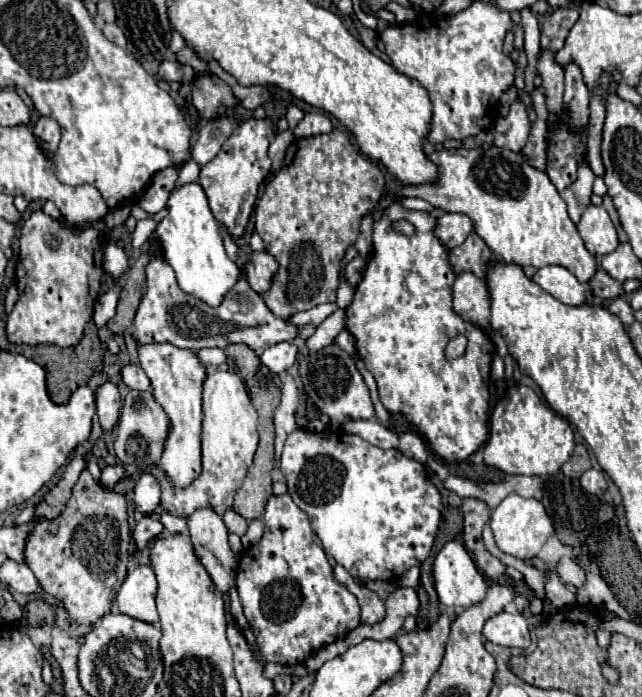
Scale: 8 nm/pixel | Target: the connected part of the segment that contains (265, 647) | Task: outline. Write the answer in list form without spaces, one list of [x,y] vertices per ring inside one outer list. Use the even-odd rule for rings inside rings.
[[[288,493],[270,495],[264,511],[264,537],[258,545],[242,553],[236,589],[244,607],[244,615],[256,635],[258,647],[270,663],[294,667],[316,653],[320,647],[334,643],[338,637],[348,635],[348,631],[354,631],[360,625],[360,605],[356,603],[356,597],[344,585],[332,579],[332,567],[322,547],[314,539],[308,515],[296,507]]]

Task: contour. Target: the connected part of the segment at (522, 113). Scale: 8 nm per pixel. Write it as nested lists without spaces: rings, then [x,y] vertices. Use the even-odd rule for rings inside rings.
[[[520,99],[510,107],[508,117],[498,117],[494,121],[492,133],[494,133],[496,147],[506,147],[510,151],[522,151],[522,147],[528,141],[530,121],[526,115],[526,107]]]

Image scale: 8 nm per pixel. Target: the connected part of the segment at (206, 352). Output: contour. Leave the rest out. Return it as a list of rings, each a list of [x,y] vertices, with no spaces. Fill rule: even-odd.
[[[218,347],[216,349],[200,349],[196,355],[198,355],[200,363],[204,363],[206,369],[214,369],[214,367],[218,367],[218,365],[222,365],[226,361],[224,351],[218,349]]]

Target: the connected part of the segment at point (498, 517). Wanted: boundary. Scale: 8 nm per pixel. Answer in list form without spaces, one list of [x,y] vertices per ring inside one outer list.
[[[516,493],[508,495],[494,511],[490,517],[490,527],[494,533],[494,541],[498,545],[498,549],[502,553],[514,555],[518,559],[532,559],[540,553],[542,545],[546,543],[546,539],[554,533],[554,525],[544,509],[544,505],[538,499],[524,499]]]

